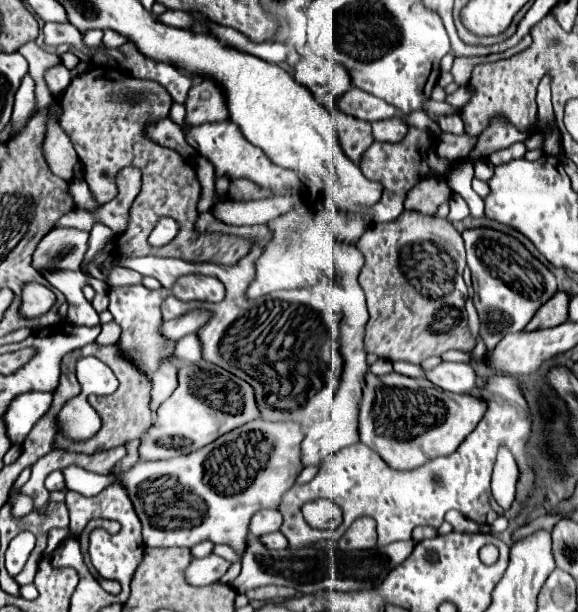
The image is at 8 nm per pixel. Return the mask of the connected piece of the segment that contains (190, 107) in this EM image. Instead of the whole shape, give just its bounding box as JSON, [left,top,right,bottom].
[186,80,228,126]

